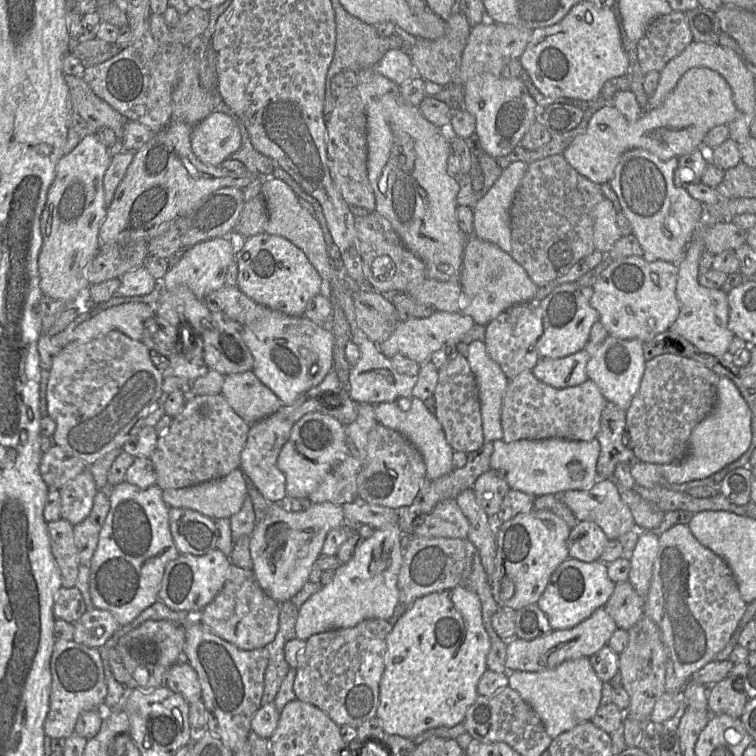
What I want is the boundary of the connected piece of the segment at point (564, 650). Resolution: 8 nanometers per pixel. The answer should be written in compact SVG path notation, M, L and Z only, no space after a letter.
M604 607L598 608L589 618L573 628L555 630L545 637L526 641L512 638L507 642L505 667L508 671L539 672L556 668L568 660L591 657L607 645L617 625Z

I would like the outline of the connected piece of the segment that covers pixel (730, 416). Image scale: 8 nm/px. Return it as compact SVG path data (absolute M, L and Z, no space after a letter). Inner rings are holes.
M720 376L714 409L692 430L686 456L680 461L660 465L662 476L665 482L675 484L705 479L744 454L751 439L752 412L736 385L728 377Z

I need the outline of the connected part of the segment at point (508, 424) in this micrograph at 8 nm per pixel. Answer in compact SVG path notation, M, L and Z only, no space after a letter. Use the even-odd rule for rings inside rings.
M525 370L509 380L502 400L501 424L506 443L527 439L562 438L592 441L600 430L602 411L608 402L590 379L575 387L554 388Z

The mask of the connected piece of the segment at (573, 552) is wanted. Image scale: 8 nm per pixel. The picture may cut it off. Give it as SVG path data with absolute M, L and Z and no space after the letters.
M581 521L567 539L569 557L583 562L599 561L608 542L606 534L595 522Z

